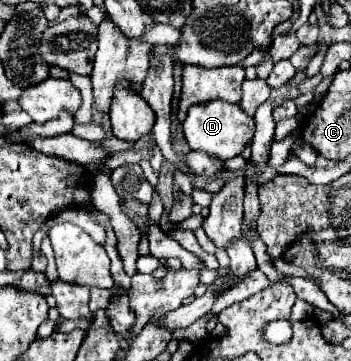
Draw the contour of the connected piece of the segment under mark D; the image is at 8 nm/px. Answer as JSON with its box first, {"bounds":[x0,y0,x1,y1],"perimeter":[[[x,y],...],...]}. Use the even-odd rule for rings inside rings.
{"bounds":[182,100,254,160],"perimeter":[[[220,100],[192,106],[182,126],[184,126],[184,136],[188,140],[188,146],[192,150],[204,150],[222,160],[238,156],[248,144],[252,144],[254,138],[254,118],[248,116],[238,104],[220,102]]]}

